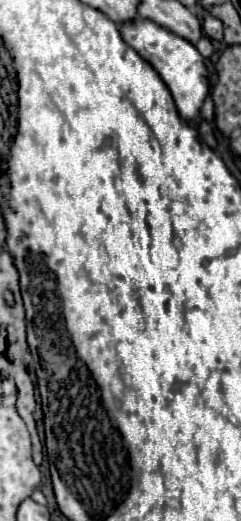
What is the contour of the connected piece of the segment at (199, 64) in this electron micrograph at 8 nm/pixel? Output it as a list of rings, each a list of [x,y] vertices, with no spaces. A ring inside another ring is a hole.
[[[142,18],[122,24],[120,34],[122,34],[124,42],[130,44],[144,60],[148,60],[152,64],[152,68],[160,74],[160,78],[166,82],[166,86],[174,98],[174,104],[180,112],[180,118],[186,122],[198,118],[202,102],[208,96],[208,72],[206,72],[204,60],[198,54],[198,50],[188,40],[164,30],[162,26],[156,26],[154,22],[142,20]]]

